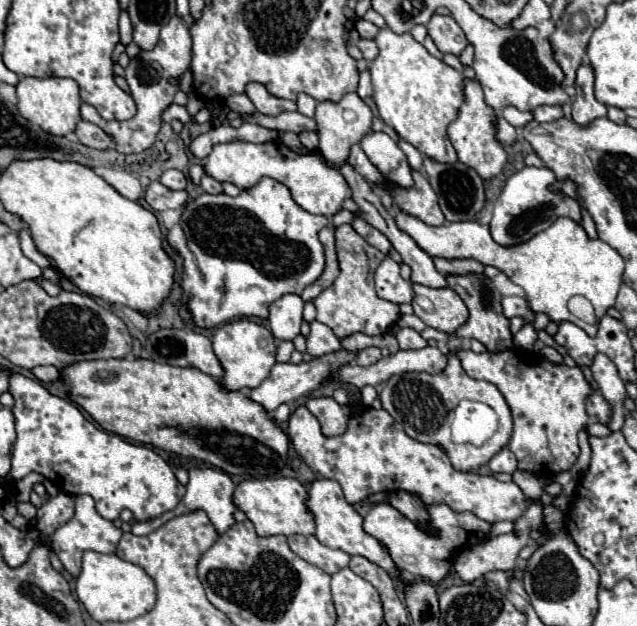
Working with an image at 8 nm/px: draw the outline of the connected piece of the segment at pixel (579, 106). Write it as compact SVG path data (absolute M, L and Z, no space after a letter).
M581 64L577 70L575 80L575 100L573 100L573 120L577 124L589 124L595 118L601 118L607 114L605 104L601 104L593 94L593 82L595 82L595 70L591 64Z

